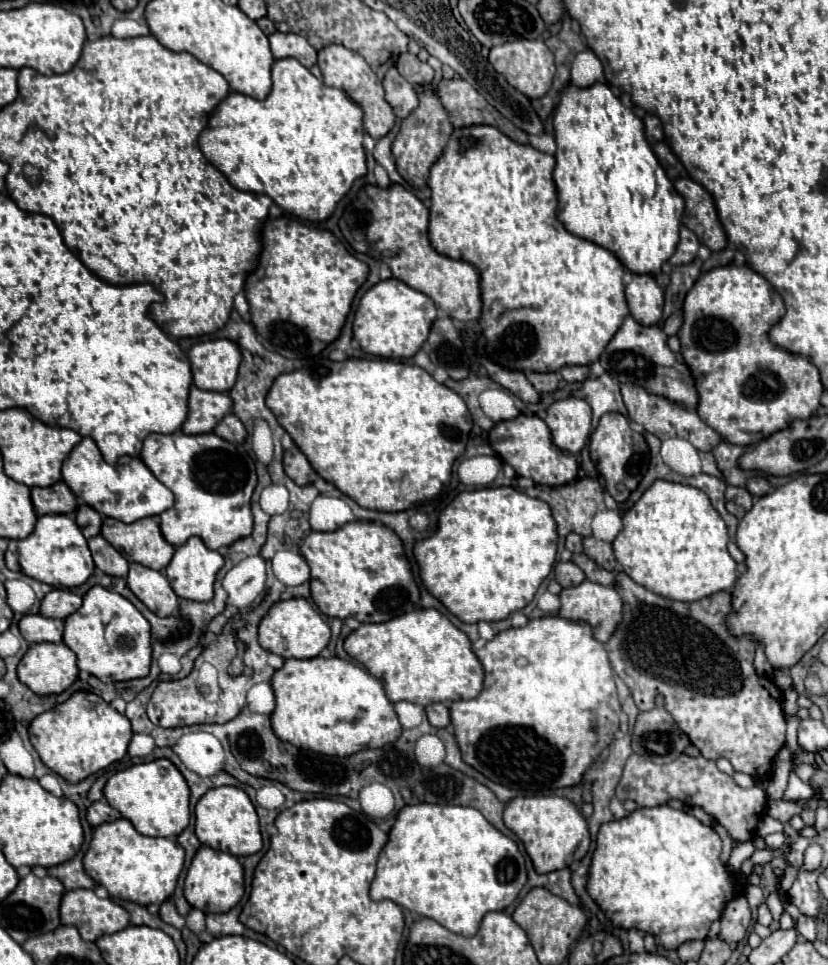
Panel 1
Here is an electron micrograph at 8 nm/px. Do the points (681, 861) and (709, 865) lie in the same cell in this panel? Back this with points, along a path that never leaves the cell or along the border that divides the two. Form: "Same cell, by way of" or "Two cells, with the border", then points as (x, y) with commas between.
Same cell, by way of (693, 869)

